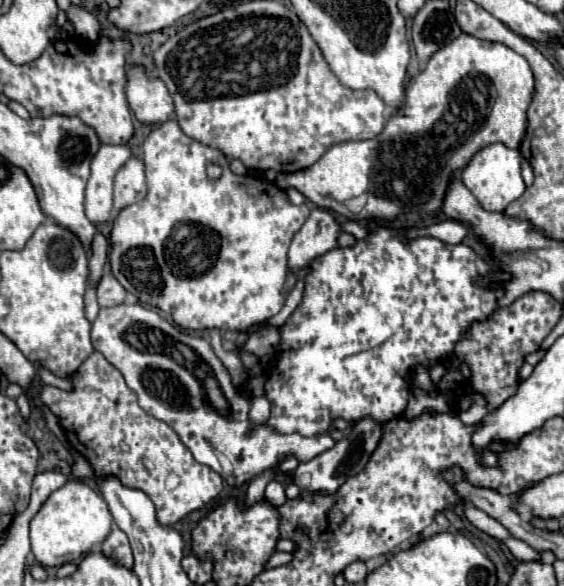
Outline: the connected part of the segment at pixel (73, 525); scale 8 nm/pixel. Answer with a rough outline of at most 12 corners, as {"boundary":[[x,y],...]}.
{"boundary":[[68,481],[30,521],[42,567],[80,561],[108,537],[100,493]]}

